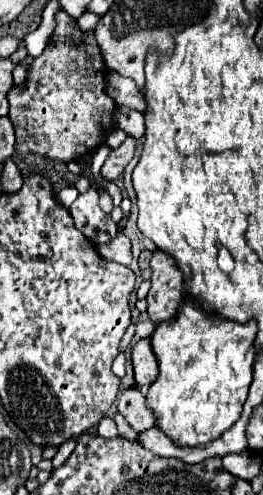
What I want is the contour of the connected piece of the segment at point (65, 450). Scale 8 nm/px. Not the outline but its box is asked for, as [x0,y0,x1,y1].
[52,438,76,468]

